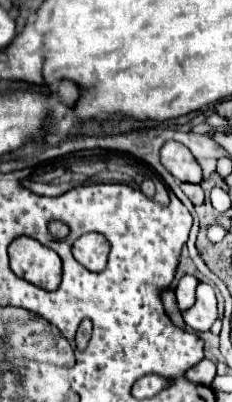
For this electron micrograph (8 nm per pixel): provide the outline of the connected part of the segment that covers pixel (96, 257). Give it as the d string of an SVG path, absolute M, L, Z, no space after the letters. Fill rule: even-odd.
M96 232L84 234L73 243L72 253L85 268L101 273L107 265L109 243L105 243L105 237Z

